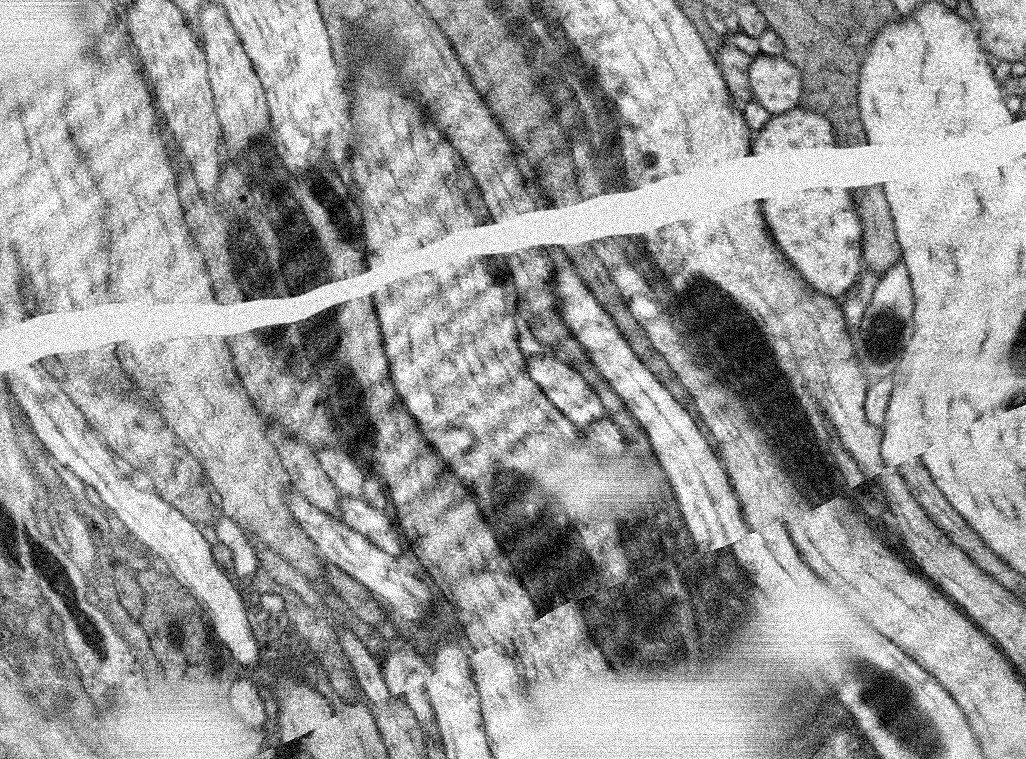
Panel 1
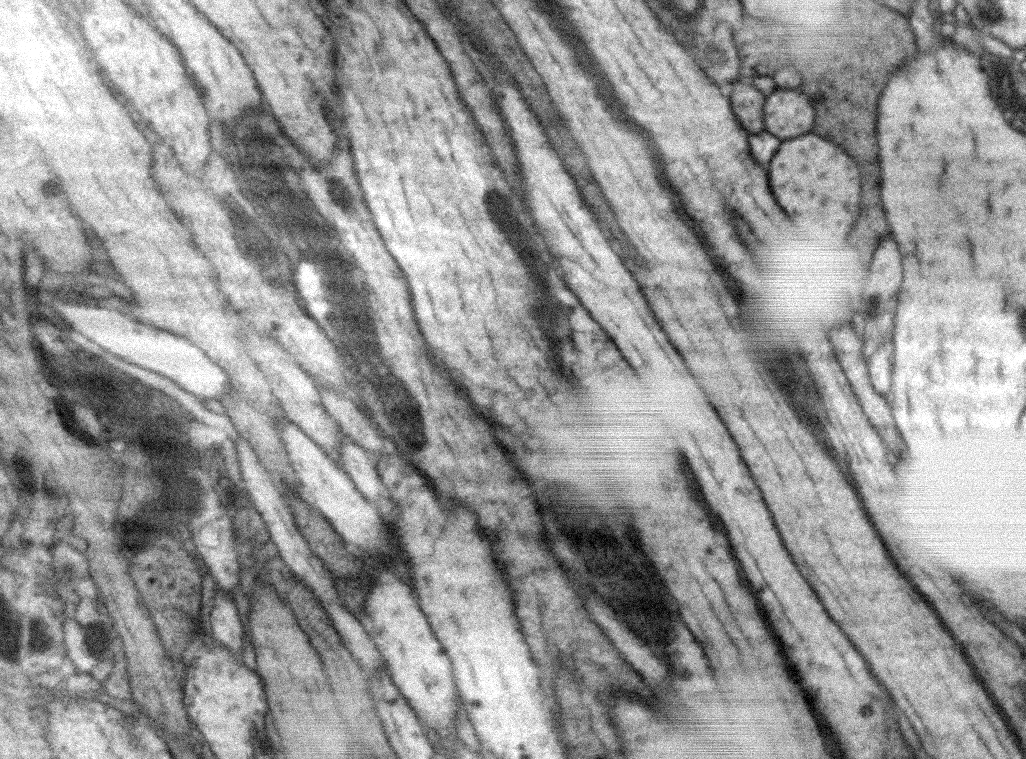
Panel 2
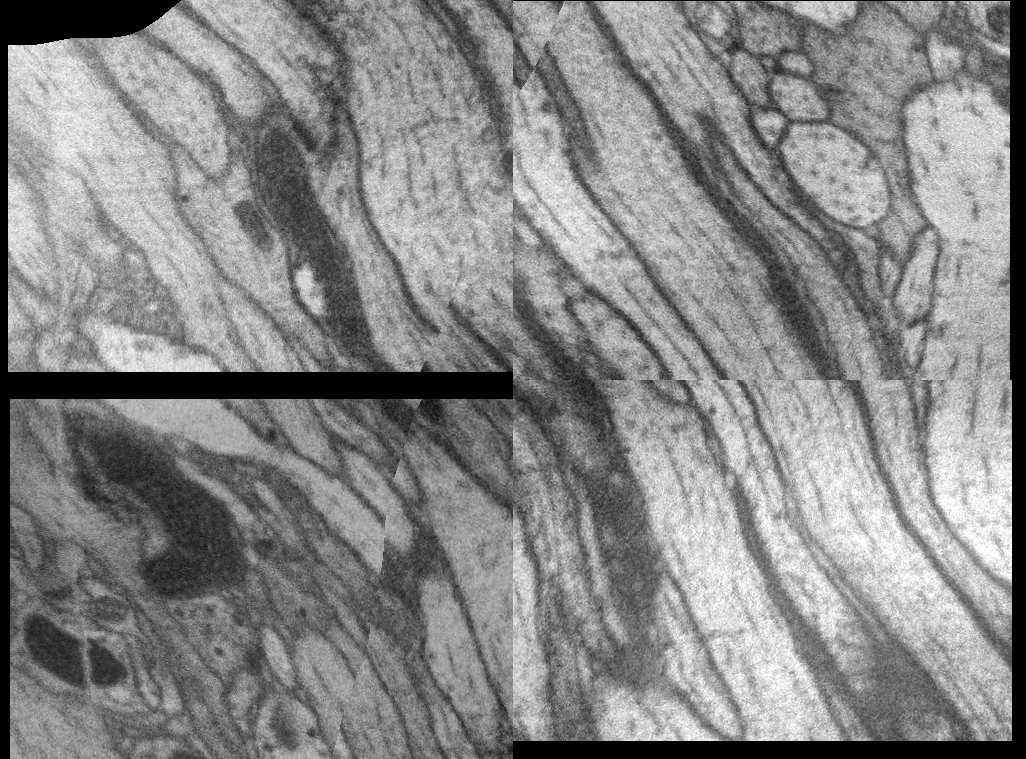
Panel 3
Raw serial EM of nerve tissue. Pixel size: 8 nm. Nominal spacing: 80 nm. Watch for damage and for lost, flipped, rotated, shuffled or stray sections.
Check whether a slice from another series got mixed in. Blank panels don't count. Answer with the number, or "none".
none

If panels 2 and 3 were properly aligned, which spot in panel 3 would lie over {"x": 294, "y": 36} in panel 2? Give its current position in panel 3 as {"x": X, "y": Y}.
{"x": 323, "y": 63}

